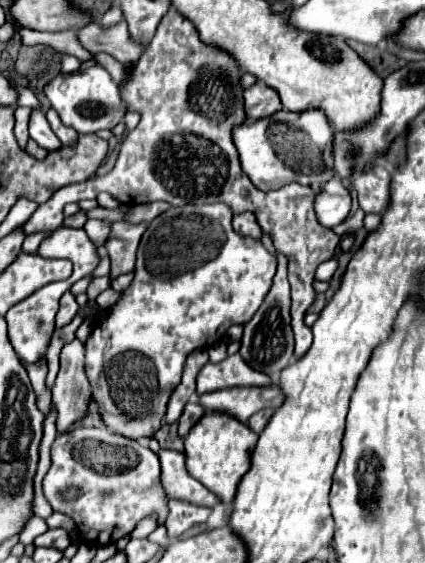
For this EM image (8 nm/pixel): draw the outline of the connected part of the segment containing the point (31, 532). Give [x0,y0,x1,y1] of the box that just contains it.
[21,515,49,545]

